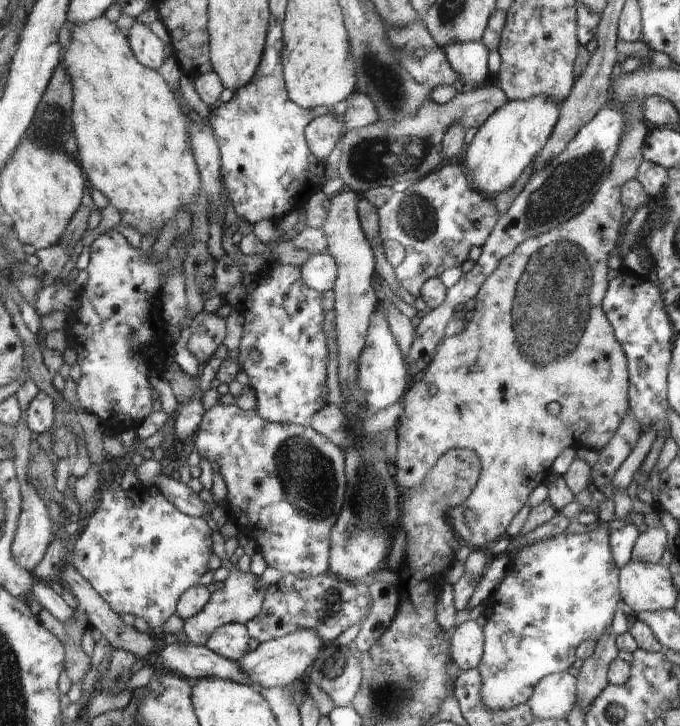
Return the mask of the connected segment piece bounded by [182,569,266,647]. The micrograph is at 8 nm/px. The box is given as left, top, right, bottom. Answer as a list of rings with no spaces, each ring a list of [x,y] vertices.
[[[240,569],[230,572],[226,582],[213,594],[209,607],[199,616],[185,622],[182,632],[186,634],[191,644],[209,647],[209,641],[216,630],[231,623],[247,624],[255,618],[260,613],[266,592],[266,587],[257,586],[258,579],[259,577],[252,572],[246,573]]]

